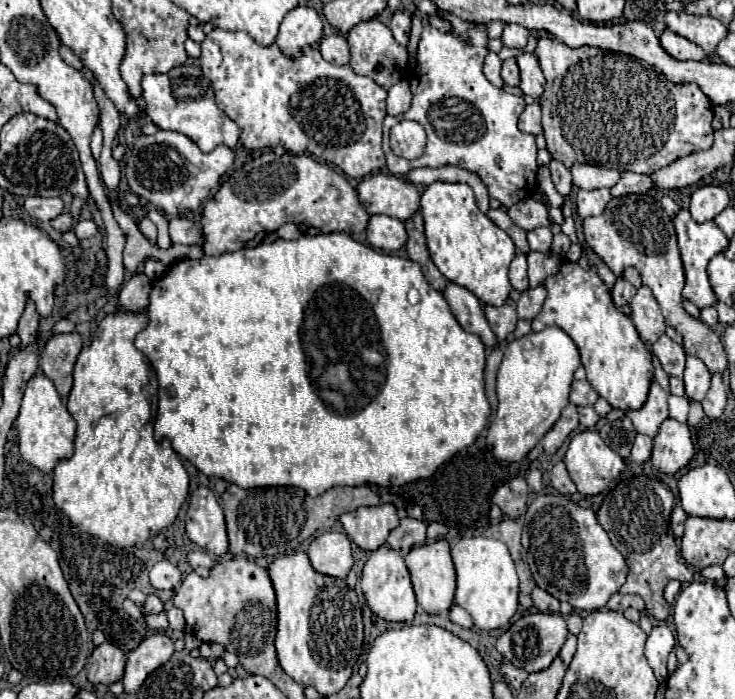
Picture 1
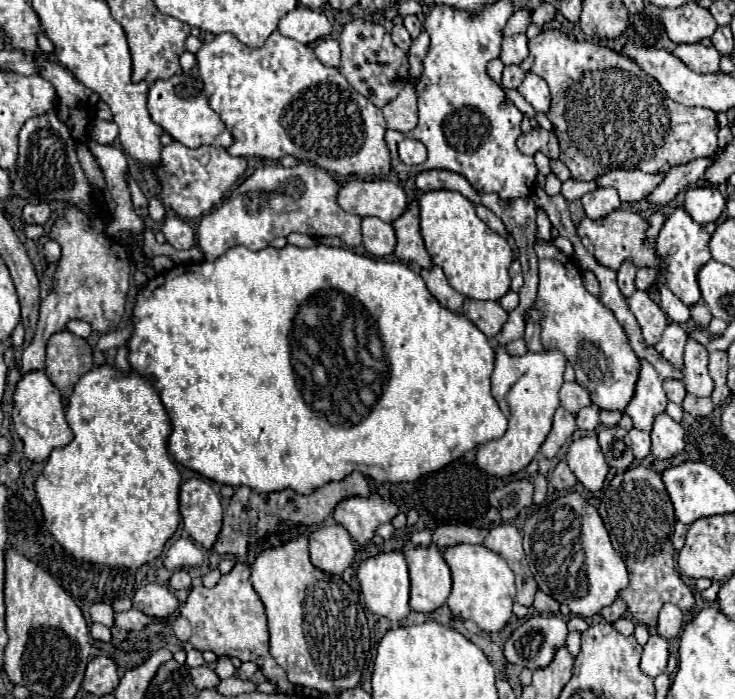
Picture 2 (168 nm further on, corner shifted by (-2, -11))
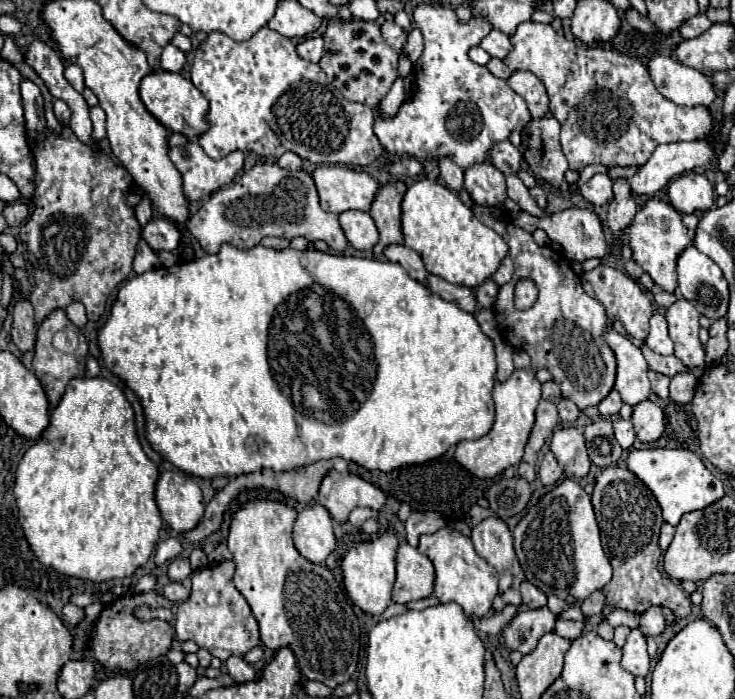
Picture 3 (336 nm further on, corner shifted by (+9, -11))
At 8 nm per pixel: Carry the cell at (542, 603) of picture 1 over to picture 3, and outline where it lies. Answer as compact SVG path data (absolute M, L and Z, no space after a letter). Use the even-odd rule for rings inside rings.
M523 581L521 583L521 597L523 597L523 609L539 609L547 605L547 597L543 591L539 591L533 583Z

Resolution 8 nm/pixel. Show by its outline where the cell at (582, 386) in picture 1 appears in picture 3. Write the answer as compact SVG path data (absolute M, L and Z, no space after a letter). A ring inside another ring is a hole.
M547 381L547 383L541 385L541 397L543 397L543 399L549 399L549 401L553 401L553 403L559 403L559 401L563 399L561 389L559 389L557 383L553 383L553 381Z

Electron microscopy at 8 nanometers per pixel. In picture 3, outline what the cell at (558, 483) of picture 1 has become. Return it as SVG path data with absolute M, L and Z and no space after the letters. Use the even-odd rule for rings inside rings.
M551 451L545 453L545 457L543 457L541 465L539 465L537 475L539 475L539 481L541 481L543 485L555 485L555 483L559 481L559 477L563 475L563 471L561 471L561 467L557 465L557 461L555 461L555 457L553 457Z

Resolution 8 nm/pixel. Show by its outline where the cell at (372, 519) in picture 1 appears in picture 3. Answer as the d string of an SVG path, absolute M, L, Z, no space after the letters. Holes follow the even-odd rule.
M331 469L321 481L317 501L331 513L333 519L347 521L353 507L383 509L385 493L373 483L361 479L359 475L343 475Z

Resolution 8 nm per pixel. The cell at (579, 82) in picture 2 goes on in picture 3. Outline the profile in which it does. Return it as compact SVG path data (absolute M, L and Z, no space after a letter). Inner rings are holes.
M533 21L519 23L511 43L513 49L503 61L513 71L531 71L545 83L551 101L549 109L561 123L561 151L567 157L571 171L583 171L591 163L601 163L605 167L645 165L657 145L703 139L713 129L713 115L709 107L683 107L665 99L653 85L649 69L641 61L635 61L623 53L603 47L593 49L577 45L575 41L567 41L563 35L557 35L551 25Z

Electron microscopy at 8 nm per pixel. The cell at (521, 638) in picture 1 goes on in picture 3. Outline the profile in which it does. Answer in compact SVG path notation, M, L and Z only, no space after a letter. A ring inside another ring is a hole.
M529 609L529 611L519 611L511 623L505 629L505 641L509 651L517 649L523 655L533 651L537 647L537 639L555 627L555 615L547 609Z

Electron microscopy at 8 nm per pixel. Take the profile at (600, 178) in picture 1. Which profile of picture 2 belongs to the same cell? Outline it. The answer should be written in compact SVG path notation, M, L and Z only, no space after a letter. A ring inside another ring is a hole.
M608 171L596 179L598 187L616 187L622 201L634 203L640 201L656 183L664 179L664 173L660 175L644 175L642 171Z

